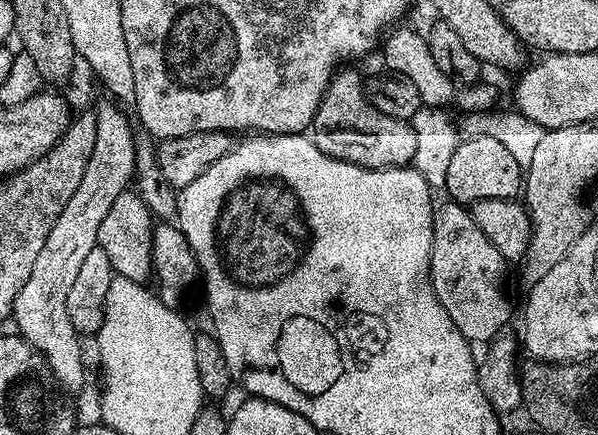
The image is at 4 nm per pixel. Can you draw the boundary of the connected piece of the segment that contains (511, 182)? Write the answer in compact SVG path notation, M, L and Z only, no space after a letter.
M471 136L460 141L455 154L448 163L446 184L444 191L449 192L448 199L458 204L472 206L483 198L499 198L500 200L514 199L523 188L523 169L515 162L514 155L498 141L489 136Z

